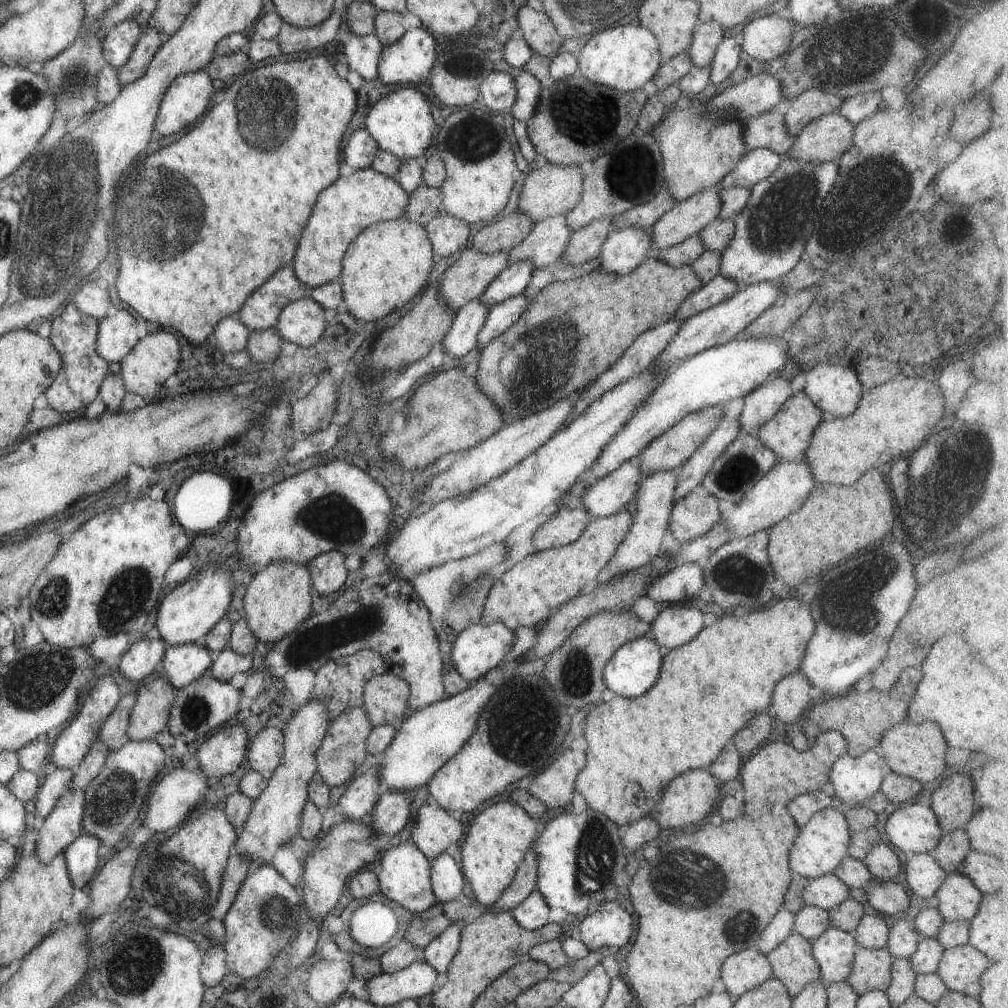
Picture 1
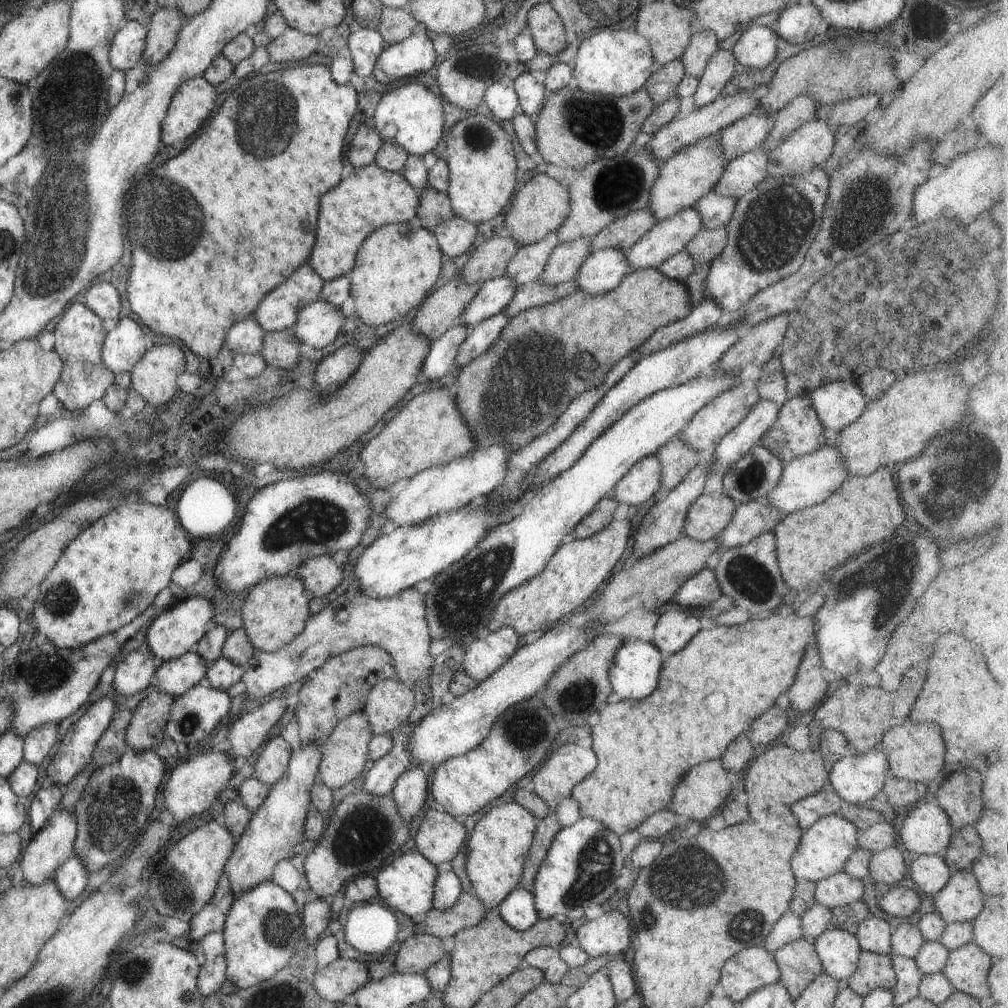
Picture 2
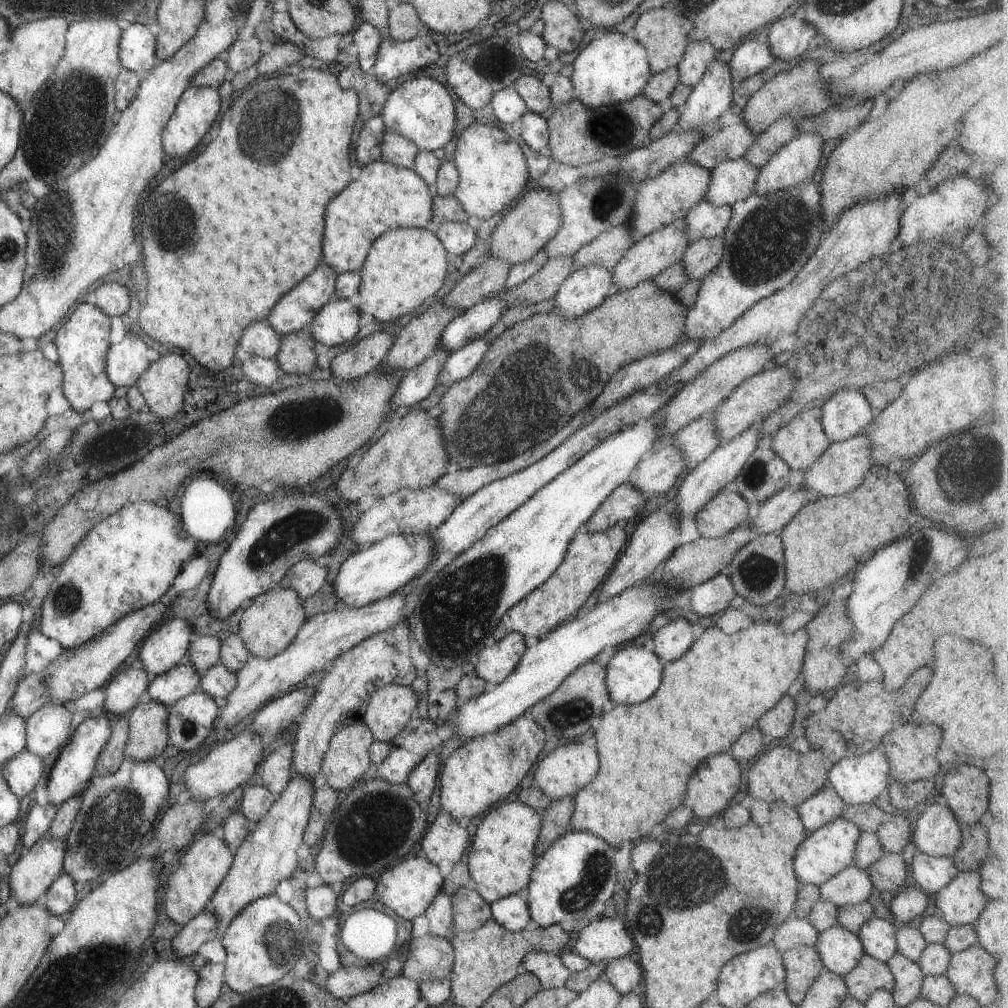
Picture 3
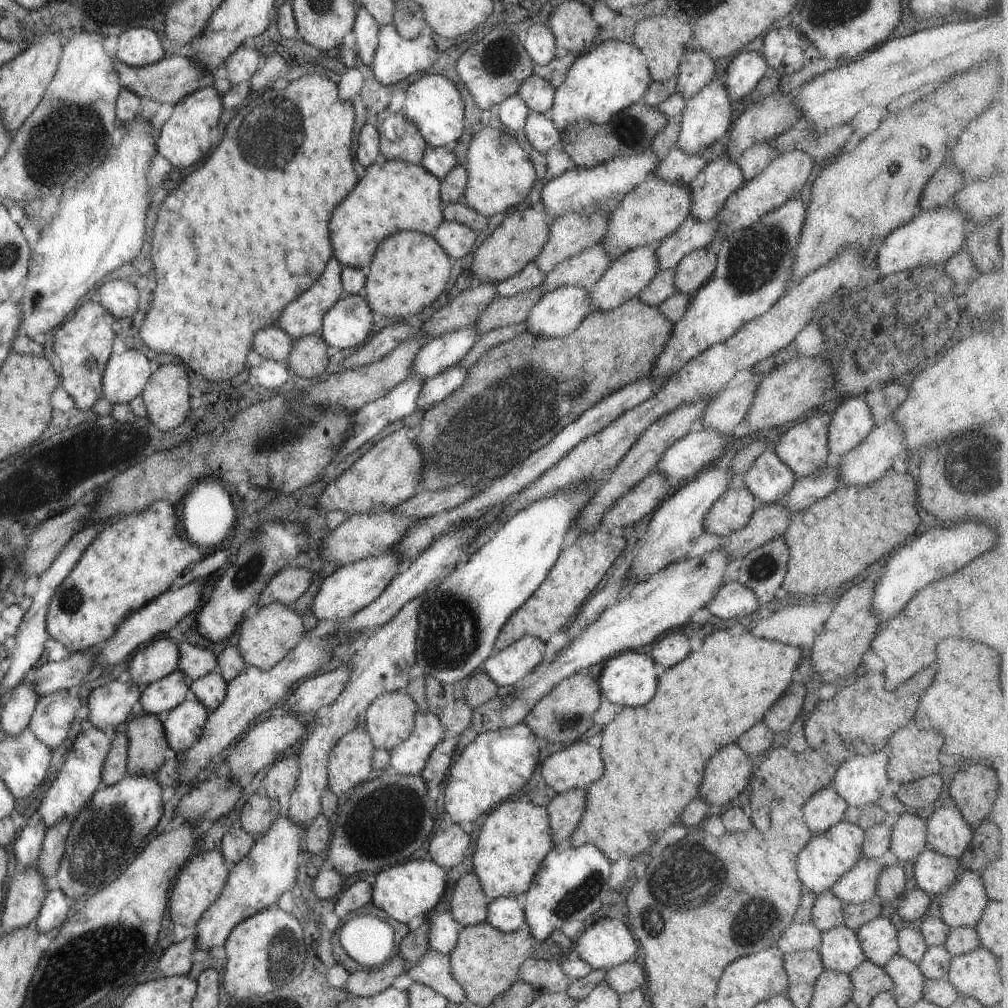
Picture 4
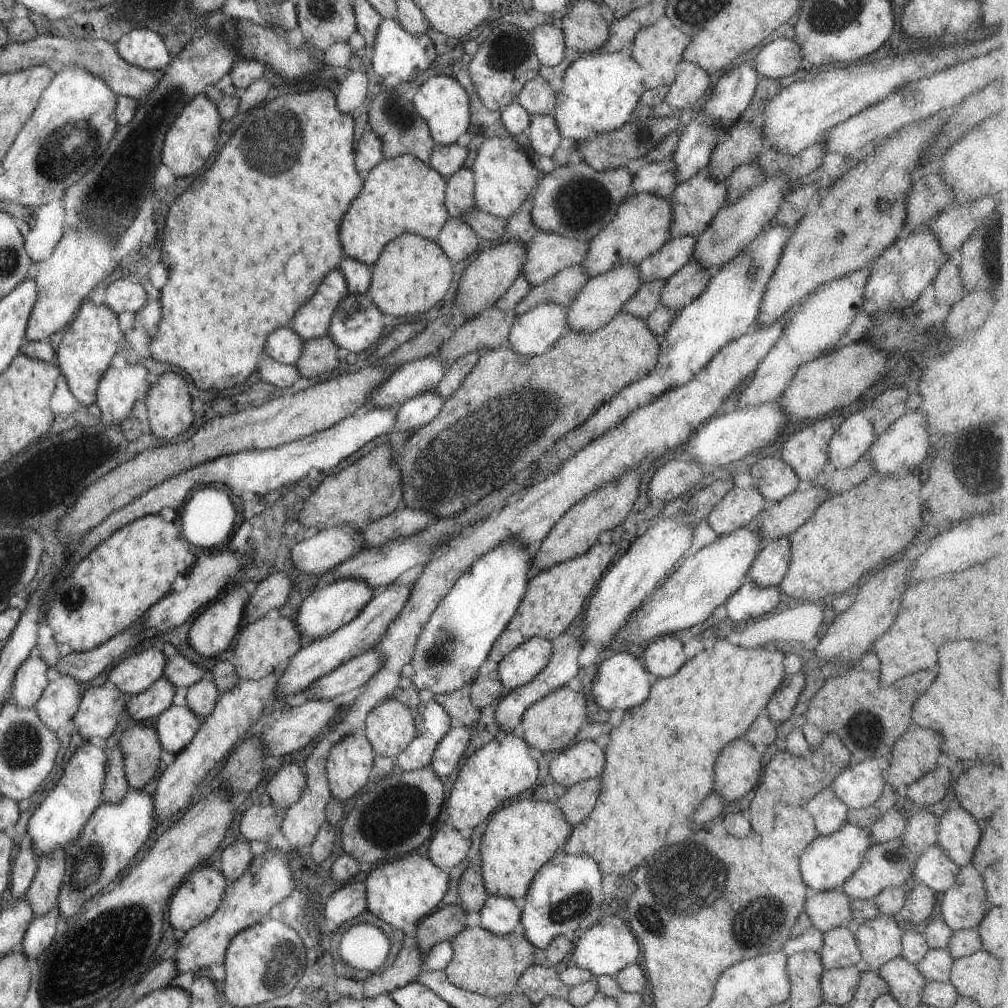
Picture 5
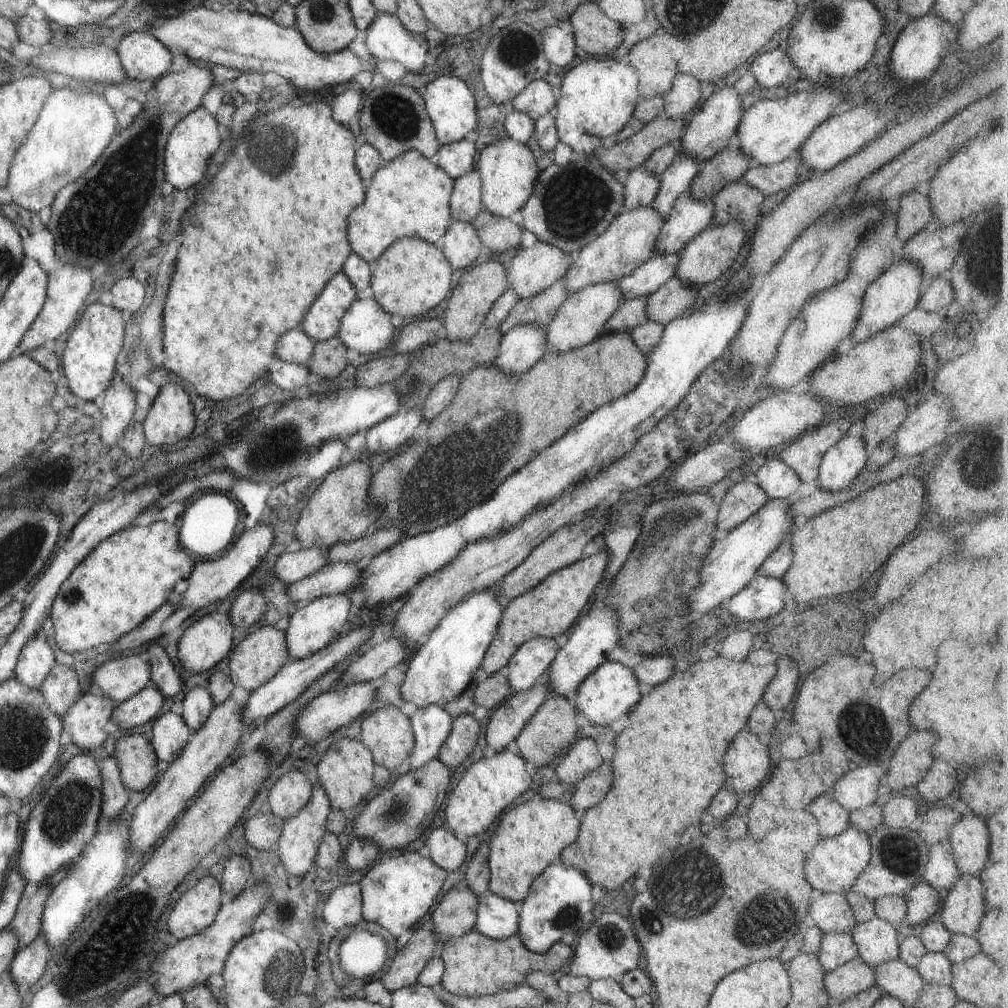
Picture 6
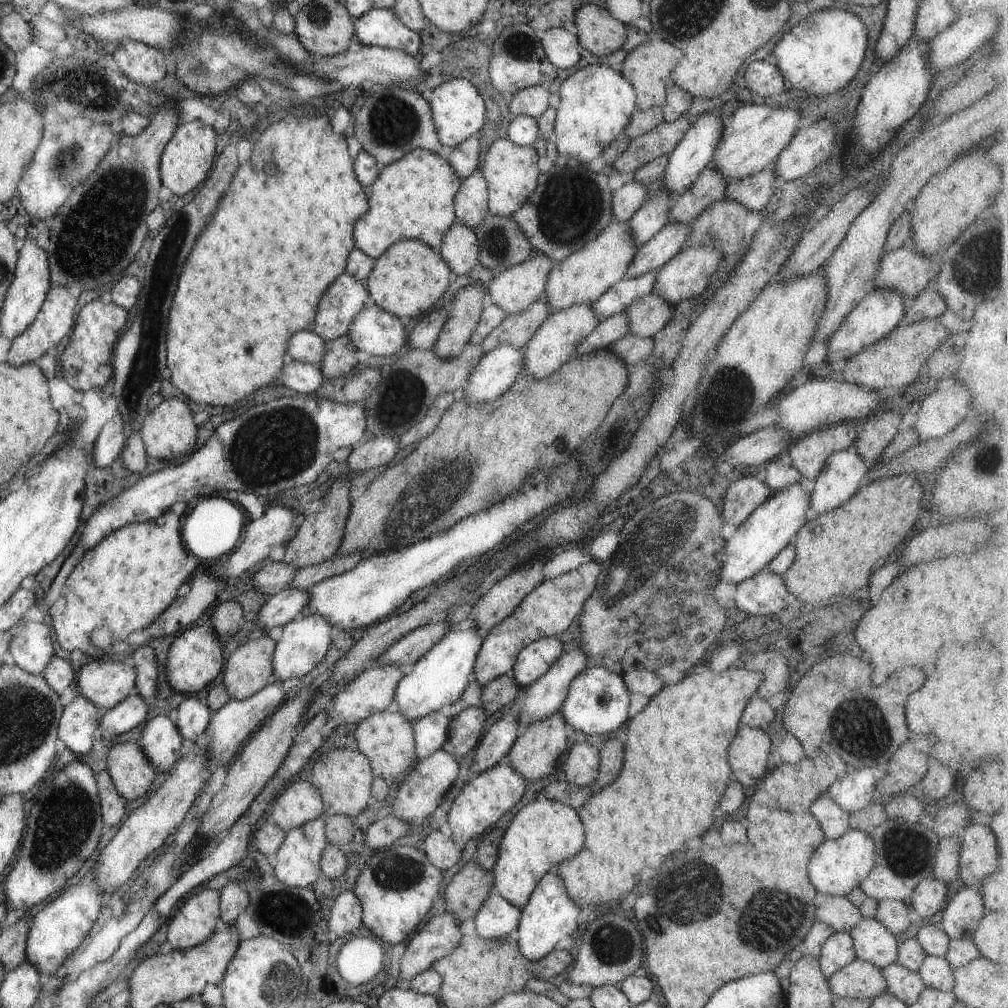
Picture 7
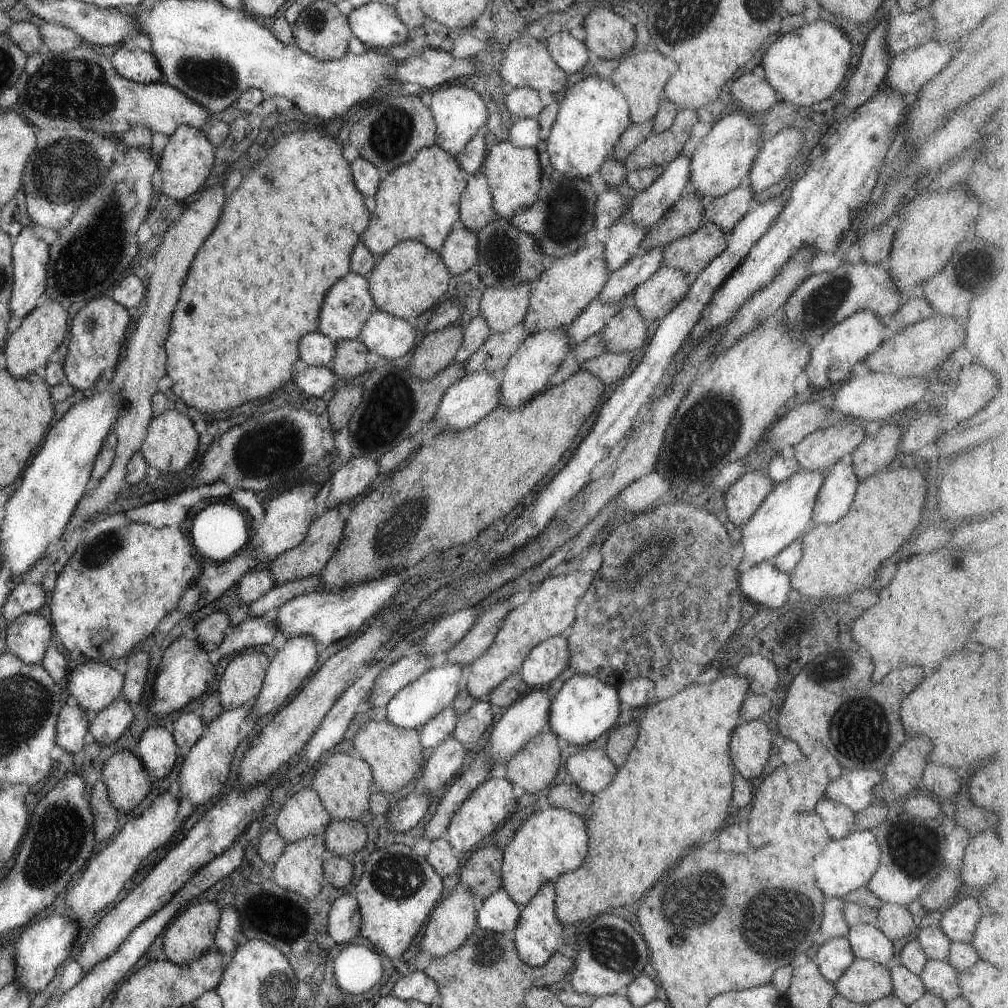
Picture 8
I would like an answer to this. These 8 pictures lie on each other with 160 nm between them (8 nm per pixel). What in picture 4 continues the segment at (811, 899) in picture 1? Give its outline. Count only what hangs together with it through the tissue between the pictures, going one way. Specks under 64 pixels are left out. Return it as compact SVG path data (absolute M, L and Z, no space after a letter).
M861 857L845 874L829 888L833 896L844 903L860 903L875 895L877 877L883 870L878 859Z

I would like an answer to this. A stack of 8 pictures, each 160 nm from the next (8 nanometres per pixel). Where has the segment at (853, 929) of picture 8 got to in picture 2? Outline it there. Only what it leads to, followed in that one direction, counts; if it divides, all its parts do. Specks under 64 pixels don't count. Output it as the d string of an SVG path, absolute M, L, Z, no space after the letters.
M869 914L858 924L854 935L861 951L890 955L892 931L885 920Z

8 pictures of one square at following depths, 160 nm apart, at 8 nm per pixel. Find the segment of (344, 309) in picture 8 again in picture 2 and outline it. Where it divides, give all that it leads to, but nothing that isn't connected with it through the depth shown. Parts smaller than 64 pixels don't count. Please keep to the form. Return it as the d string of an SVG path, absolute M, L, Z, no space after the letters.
M301 264L281 286L263 296L253 319L264 331L282 331L296 321L298 309L318 299L324 280Z

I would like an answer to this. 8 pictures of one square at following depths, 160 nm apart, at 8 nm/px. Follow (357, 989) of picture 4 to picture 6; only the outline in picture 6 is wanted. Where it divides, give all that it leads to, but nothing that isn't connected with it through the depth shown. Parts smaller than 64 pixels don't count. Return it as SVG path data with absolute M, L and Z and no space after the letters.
M412 930L412 936L401 950L397 950L387 972L381 976L381 986L391 993L415 984L419 972L433 956L433 946L440 942L431 930Z

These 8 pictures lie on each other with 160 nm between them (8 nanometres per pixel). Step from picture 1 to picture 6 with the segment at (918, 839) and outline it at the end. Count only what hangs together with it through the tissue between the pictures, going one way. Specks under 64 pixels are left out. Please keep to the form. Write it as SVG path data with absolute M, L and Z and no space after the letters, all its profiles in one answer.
M972 814L961 816L947 834L951 854L960 874L978 877L988 863L986 822Z

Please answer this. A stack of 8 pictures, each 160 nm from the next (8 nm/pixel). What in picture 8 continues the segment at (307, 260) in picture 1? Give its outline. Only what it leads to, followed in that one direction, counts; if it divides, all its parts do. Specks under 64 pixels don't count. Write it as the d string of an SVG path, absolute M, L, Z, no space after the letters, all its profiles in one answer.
M435 144L423 147L410 161L390 170L377 185L373 195L375 209L370 214L365 230L359 235L361 244L371 254L379 256L403 241L417 241L432 251L438 251L449 231L458 225L458 198L465 188L466 177L467 173L461 170L458 162L448 152Z

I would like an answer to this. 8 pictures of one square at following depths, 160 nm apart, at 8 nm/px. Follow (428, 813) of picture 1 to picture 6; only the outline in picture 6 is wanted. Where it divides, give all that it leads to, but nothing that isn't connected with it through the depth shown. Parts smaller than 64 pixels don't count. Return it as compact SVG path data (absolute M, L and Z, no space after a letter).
M442 827L429 830L425 847L426 857L445 873L461 866L467 854L465 844L459 842L451 832L445 831Z

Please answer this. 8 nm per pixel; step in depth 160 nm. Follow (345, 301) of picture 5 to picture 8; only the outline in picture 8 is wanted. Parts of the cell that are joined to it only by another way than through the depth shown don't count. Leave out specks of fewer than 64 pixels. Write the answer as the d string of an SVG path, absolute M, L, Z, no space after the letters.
M373 310L356 339L368 350L388 362L407 354L415 344L415 329L405 319L381 310Z

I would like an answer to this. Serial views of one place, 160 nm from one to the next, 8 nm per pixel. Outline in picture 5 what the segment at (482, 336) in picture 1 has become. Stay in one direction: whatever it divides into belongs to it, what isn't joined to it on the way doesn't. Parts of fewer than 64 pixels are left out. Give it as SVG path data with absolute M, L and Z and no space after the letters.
M434 390L419 393L397 407L391 432L417 430L429 422L441 408L444 400Z

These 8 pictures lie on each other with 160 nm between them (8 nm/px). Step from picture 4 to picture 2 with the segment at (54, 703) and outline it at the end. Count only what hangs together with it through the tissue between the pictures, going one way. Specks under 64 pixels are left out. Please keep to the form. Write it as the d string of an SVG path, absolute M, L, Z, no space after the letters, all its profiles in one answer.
M45 723L27 732L22 744L23 761L39 765L49 754L51 746L59 741L56 735L57 729L57 724Z

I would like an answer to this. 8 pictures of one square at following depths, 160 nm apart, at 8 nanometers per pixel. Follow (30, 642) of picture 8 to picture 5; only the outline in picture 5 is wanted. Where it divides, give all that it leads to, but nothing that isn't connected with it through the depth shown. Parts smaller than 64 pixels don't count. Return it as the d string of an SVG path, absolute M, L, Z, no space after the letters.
M27 657L14 672L6 702L22 709L32 707L50 675L49 666L41 657Z

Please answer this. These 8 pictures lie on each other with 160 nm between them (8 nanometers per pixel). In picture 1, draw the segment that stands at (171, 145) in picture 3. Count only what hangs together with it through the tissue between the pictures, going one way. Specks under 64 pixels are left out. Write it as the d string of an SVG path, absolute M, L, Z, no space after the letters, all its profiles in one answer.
M205 69L176 76L159 101L152 128L154 136L177 134L191 126L207 110L212 92Z

